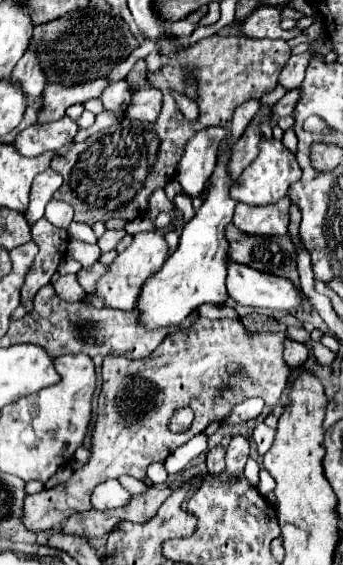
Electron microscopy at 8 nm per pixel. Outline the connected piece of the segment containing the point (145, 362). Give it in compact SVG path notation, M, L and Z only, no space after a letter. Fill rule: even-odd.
M199 317L191 327L173 331L163 339L159 349L151 353L145 359L129 361L125 357L105 357L103 361L103 389L99 395L99 409L97 409L97 421L93 429L93 447L91 447L91 459L85 467L77 469L73 477L67 483L61 483L49 491L41 491L35 495L27 495L23 503L23 515L21 521L25 529L29 531L47 531L47 529L59 529L61 523L79 511L89 511L93 509L91 505L91 493L93 489L107 481L107 479L117 479L119 475L127 473L135 479L145 477L145 469L153 461L165 461L177 447L187 443L191 437L197 433L203 433L205 427L213 421L221 421L231 409L249 399L249 397L261 397L267 407L273 407L289 379L289 365L283 361L283 339L285 333L257 333L249 335L247 329L239 319L203 319ZM227 363L237 363L239 371L229 373ZM189 405L195 413L195 421L187 433L181 435L165 435L167 423L171 415L183 407Z

